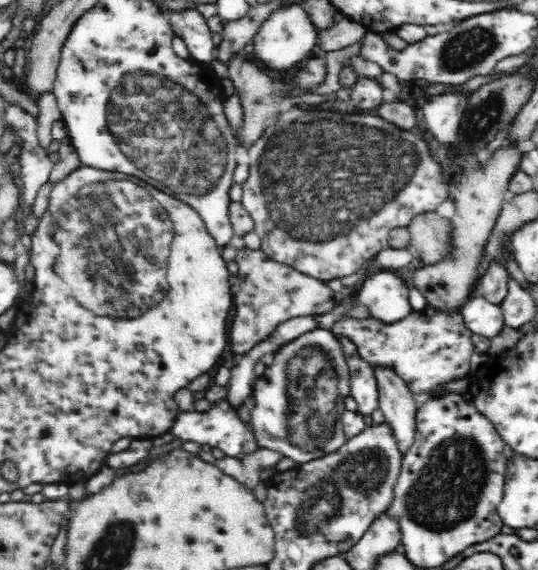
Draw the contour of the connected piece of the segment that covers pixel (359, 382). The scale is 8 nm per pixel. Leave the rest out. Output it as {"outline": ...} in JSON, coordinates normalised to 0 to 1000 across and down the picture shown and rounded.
{"outline":[[[625,589],[625,596],[632,600],[632,614],[647,639],[649,691],[665,709],[662,721],[673,732],[688,730],[704,716],[704,686],[695,649],[667,626],[660,602],[647,591]]]}

